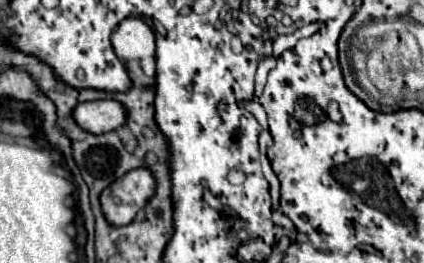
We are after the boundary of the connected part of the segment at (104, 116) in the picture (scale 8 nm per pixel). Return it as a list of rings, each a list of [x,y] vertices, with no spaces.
[[[115,100],[83,102],[73,108],[73,120],[91,134],[105,134],[123,126],[123,106]]]

